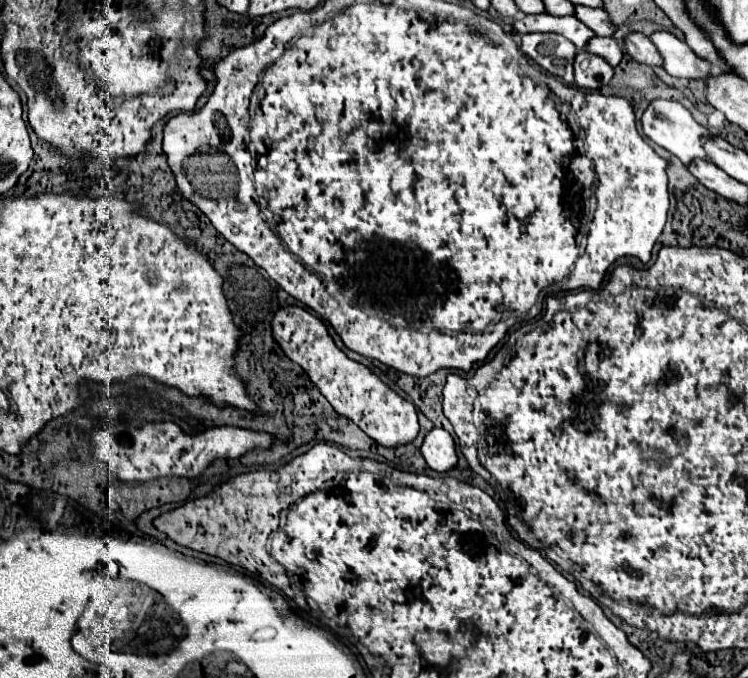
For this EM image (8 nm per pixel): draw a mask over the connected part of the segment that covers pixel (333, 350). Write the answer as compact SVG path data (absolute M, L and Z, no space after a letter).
M285 305L279 307L279 311L271 319L271 335L283 349L283 353L309 375L309 379L317 385L317 389L325 395L333 409L339 415L351 419L373 441L393 449L415 441L415 437L419 435L419 421L418 409L413 402L401 399L365 365L347 359L347 355L337 349L323 319L297 305Z

